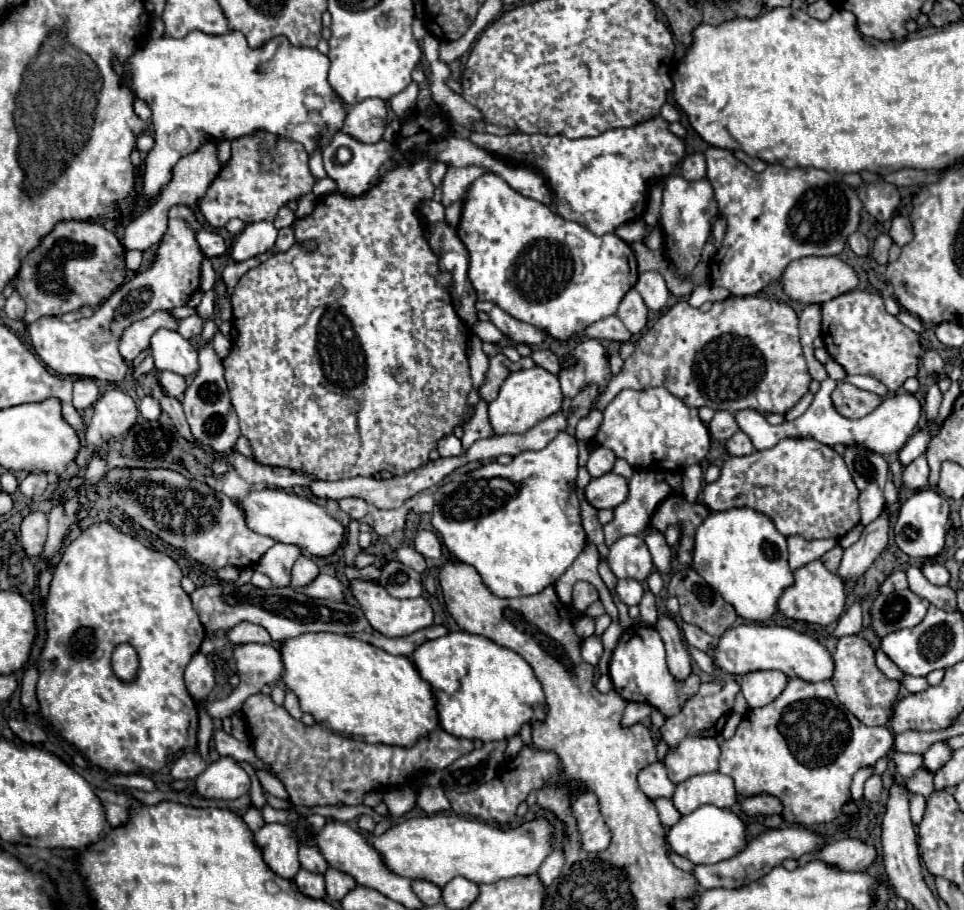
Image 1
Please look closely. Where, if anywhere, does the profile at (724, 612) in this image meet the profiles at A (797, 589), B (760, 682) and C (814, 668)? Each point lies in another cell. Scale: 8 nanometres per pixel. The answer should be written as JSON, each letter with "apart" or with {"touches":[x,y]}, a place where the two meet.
{"A":"apart","B":"apart","C":{"touches":[726,629]}}

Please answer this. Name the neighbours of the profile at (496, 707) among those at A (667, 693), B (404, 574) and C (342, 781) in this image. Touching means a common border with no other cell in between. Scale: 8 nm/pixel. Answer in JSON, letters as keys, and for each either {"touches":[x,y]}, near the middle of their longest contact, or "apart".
{"A":"apart","B":"apart","C":{"touches":[453,735]}}

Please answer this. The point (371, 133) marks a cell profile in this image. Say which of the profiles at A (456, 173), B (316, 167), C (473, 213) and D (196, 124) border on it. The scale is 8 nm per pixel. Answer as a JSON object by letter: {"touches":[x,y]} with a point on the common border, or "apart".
{"A":"apart","B":"apart","C":"apart","D":{"touches":[344,118]}}

